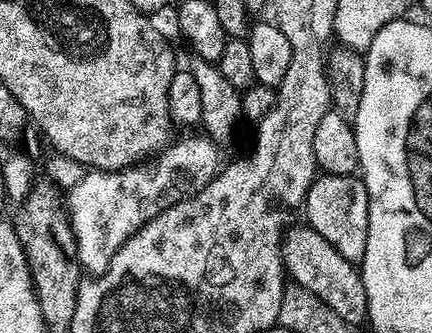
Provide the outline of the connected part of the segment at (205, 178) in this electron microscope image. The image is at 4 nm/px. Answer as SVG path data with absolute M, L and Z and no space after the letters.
M186 134L186 137L184 137L183 140L175 139L173 142L167 144L165 148L161 149L161 151L159 151L153 158L147 159L145 162L133 164L131 168L121 168L115 172L100 172L97 170L90 170L77 177L77 179L75 179L73 183L69 185L69 188L71 187L70 196L68 192L68 195L64 200L64 208L69 215L70 225L72 226L74 237L78 243L78 261L82 263L82 267L87 273L101 274L105 272L107 266L109 266L112 262L112 258L115 256L115 254L117 254L117 252L120 251L120 249L122 249L124 242L128 238L132 238L137 234L138 231L140 231L141 228L143 228L143 226L145 226L148 222L152 222L160 214L164 214L164 212L172 206L176 206L188 198L192 198L200 190L204 190L204 186L208 186L208 182L212 182L212 178L217 176L218 173L222 171L224 167L224 159L222 160L222 152L220 149L218 149L221 147L219 147L215 141L211 140L210 137L205 134L199 134L199 136L190 135L194 134Z

